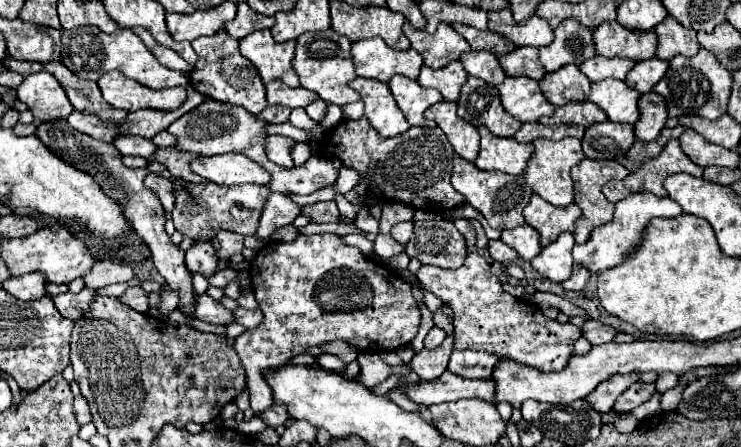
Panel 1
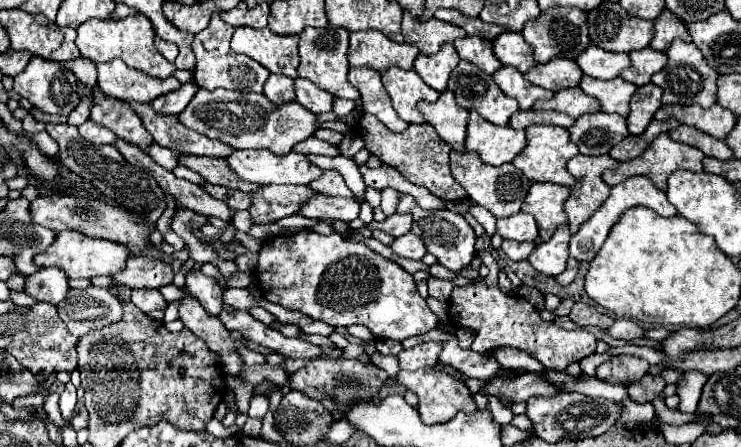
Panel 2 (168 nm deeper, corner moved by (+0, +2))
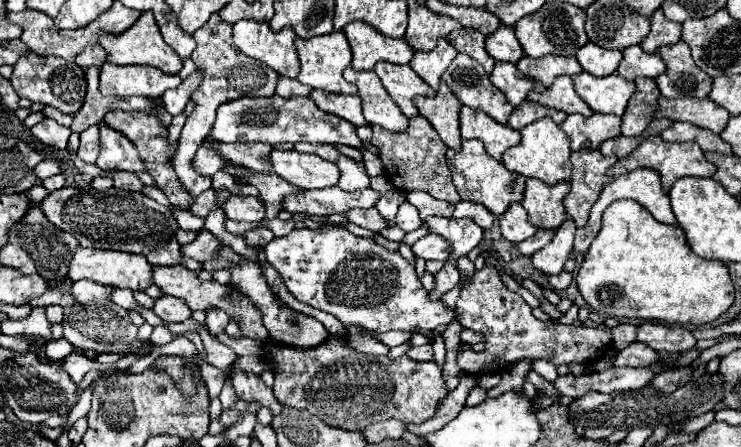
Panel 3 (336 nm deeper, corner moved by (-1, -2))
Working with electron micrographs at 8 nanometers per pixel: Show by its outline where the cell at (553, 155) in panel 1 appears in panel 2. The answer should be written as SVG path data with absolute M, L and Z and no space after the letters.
M530 126L526 130L526 140L526 148L516 156L512 164L520 168L530 182L550 182L572 188L574 176L566 170L566 162L578 154L578 148L570 140L570 132L562 126Z

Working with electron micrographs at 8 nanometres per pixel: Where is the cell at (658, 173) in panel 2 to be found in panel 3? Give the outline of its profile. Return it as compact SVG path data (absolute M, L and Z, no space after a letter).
M649 136L645 138L633 152L631 156L625 156L621 160L617 160L617 164L613 164L609 168L609 176L617 178L621 174L627 174L631 170L637 170L637 168L653 168L661 174L661 182L663 182L663 190L669 192L673 182L677 178L685 178L685 176L697 176L697 178L707 178L707 176L713 176L715 174L715 166L711 162L705 160L705 156L701 154L701 148L693 142L665 142L661 140L659 136Z

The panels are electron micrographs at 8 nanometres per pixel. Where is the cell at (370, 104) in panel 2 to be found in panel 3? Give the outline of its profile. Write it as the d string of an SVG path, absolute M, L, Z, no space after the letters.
M351 66L343 72L347 82L353 82L359 88L363 100L363 116L371 126L381 126L393 132L405 132L409 118L393 104L393 98L385 92L381 80L373 70L353 70Z

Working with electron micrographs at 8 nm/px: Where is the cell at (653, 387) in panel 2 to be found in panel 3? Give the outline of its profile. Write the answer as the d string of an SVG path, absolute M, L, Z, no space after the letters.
M685 366L685 368L679 368L679 370L665 370L665 372L657 374L651 380L651 386L657 388L657 390L661 390L661 392L673 392L681 384L689 382L691 374L693 374L693 368L691 366Z

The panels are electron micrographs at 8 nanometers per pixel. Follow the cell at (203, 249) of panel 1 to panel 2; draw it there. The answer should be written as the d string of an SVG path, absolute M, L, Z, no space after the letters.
M190 270L186 274L186 286L192 292L192 296L196 296L200 300L200 304L206 308L206 312L210 314L220 314L220 310L224 308L222 304L222 292L224 288L210 276L206 276L200 270Z

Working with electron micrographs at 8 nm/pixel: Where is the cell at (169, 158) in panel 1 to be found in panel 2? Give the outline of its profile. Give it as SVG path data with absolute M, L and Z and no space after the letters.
M182 154L180 156L180 166L190 168L192 172L200 174L206 182L218 184L230 190L242 190L242 192L254 192L258 184L244 182L240 180L234 172L226 168L224 158L208 158L208 156L196 156L196 154Z

